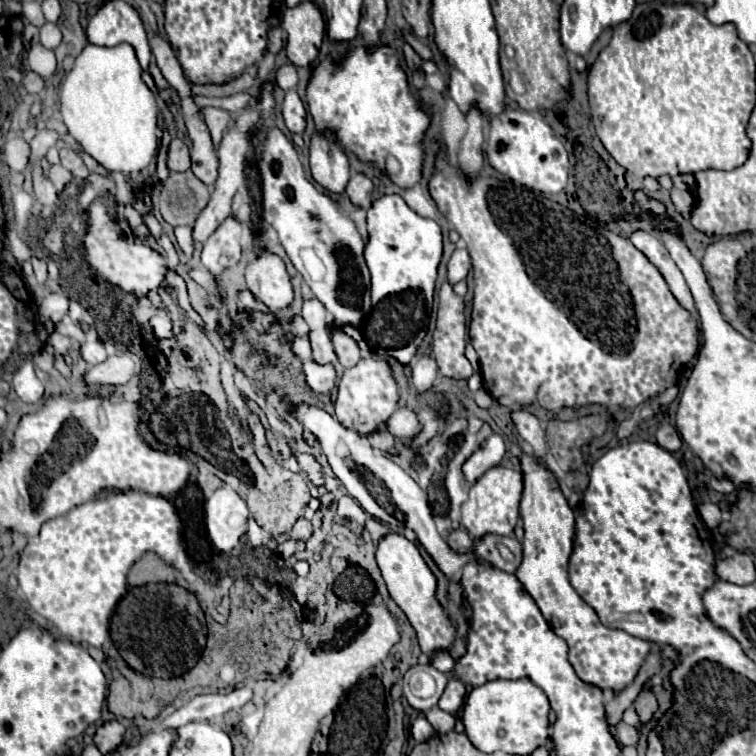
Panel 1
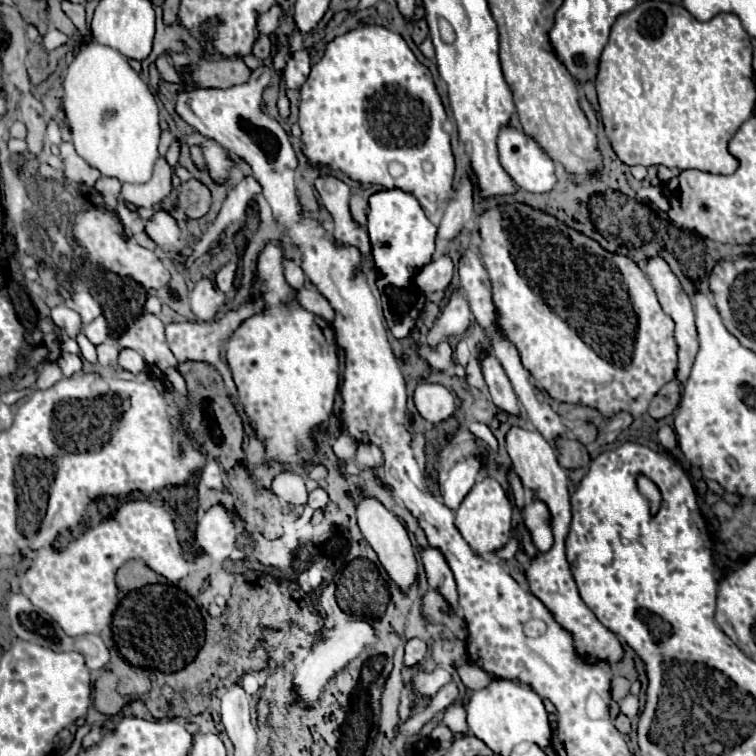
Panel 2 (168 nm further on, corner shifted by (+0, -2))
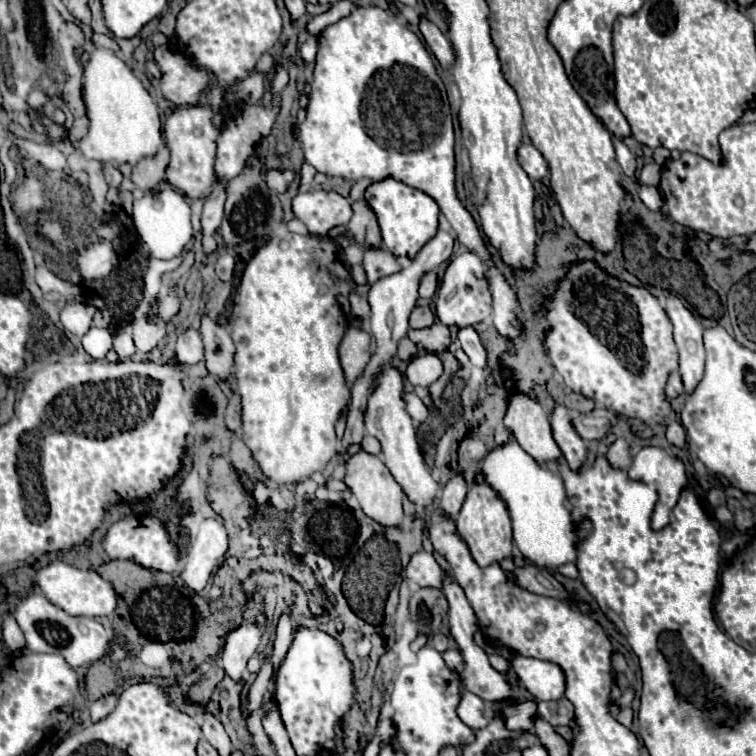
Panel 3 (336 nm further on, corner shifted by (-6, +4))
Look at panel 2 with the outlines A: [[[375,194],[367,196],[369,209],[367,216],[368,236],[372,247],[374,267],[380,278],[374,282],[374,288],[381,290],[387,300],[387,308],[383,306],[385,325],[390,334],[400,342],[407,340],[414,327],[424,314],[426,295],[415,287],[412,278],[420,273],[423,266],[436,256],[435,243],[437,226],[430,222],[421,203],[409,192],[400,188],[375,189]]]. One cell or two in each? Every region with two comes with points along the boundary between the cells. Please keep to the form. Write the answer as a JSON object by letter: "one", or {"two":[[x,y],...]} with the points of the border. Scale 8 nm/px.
{"A":"one"}

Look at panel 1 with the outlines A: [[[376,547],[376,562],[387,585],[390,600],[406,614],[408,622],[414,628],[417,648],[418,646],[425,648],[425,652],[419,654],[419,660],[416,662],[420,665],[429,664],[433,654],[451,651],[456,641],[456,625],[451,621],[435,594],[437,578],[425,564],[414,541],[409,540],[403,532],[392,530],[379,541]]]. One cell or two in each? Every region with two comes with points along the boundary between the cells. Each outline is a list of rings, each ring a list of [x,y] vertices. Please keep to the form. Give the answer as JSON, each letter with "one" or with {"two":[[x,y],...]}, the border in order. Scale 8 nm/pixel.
{"A":"one"}

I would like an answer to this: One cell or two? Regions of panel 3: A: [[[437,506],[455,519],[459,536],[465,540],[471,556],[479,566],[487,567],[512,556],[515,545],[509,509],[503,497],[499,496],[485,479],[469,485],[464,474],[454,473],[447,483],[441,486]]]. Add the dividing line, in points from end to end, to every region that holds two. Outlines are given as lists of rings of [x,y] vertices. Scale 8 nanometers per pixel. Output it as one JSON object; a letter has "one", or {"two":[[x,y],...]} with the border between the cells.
{"A":{"two":[[469,485],[462,502],[456,519]]}}

